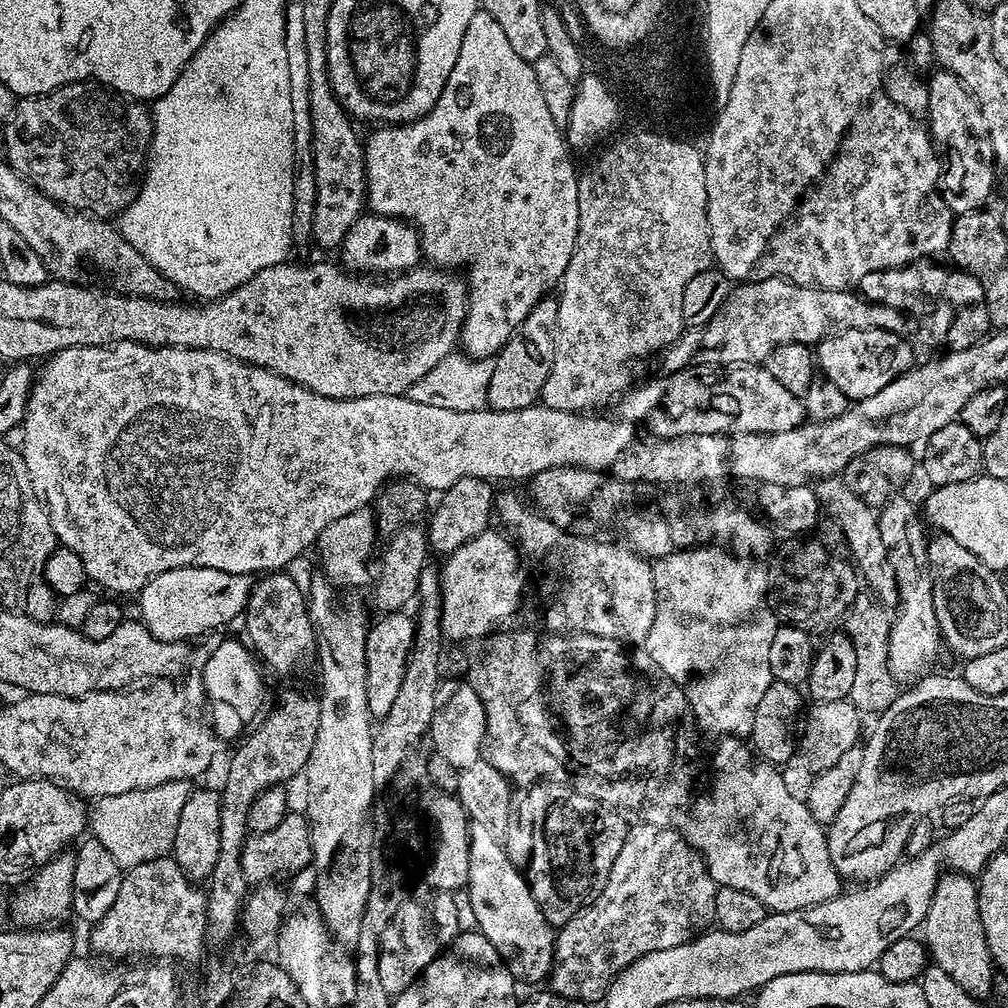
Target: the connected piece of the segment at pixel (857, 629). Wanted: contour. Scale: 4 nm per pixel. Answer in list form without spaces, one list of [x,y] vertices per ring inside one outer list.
[[[862,590],[854,598],[848,615],[844,617],[843,631],[854,642],[854,655],[858,658],[858,674],[854,674],[854,686],[850,686],[848,700],[861,714],[879,714],[896,701],[898,681],[888,665],[890,658],[890,632],[892,616],[882,601]]]

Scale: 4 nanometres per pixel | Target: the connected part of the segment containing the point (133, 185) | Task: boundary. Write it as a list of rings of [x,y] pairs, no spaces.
[[[95,82],[64,84],[61,88],[55,88],[53,92],[47,92],[41,96],[23,97],[12,109],[12,115],[7,117],[5,124],[8,124],[4,128],[4,152],[8,155],[5,156],[6,162],[21,178],[30,181],[39,192],[46,194],[56,203],[64,205],[69,210],[91,214],[97,218],[116,218],[126,206],[130,206],[130,202],[136,200],[138,185],[148,162],[148,144],[152,140],[152,113],[145,101],[133,100],[131,96],[122,96],[111,88]]]

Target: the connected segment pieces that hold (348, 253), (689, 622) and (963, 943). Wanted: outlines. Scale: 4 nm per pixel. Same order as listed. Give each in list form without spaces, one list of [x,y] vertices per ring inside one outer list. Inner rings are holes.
[[[361,214],[354,222],[354,226],[346,230],[346,238],[339,246],[338,255],[341,256],[339,259],[343,267],[353,274],[399,274],[421,263],[420,235],[406,220],[395,220],[392,216]]]
[[[723,546],[704,547],[708,548],[681,547],[670,553],[669,556],[659,557],[655,561],[652,573],[656,582],[656,618],[646,641],[646,655],[654,658],[656,665],[684,691],[692,707],[692,712],[696,715],[696,723],[705,733],[717,732],[717,737],[720,738],[725,736],[748,738],[752,734],[755,712],[759,709],[759,703],[762,702],[762,698],[766,697],[766,692],[774,681],[770,670],[770,648],[774,643],[778,617],[770,603],[770,572],[760,565],[763,563],[752,558],[735,555]]]
[[[949,871],[941,875],[934,890],[934,898],[930,902],[930,910],[926,910],[926,918],[922,925],[922,939],[928,949],[929,957],[950,974],[966,994],[977,998],[988,998],[992,995],[992,977],[994,965],[992,955],[986,946],[986,930],[982,930],[982,914],[978,914],[977,881],[971,876],[964,876],[960,872]]]

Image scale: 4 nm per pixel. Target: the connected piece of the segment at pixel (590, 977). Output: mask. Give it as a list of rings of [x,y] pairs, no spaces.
[[[645,824],[631,825],[628,828],[626,838],[622,842],[622,850],[618,850],[618,858],[614,862],[614,866],[610,866],[610,878],[606,878],[604,892],[598,894],[598,898],[594,903],[587,904],[582,911],[574,914],[574,918],[570,918],[570,922],[559,925],[556,932],[556,949],[554,950],[550,973],[551,991],[557,992],[562,998],[574,998],[585,1002],[591,1002],[591,1000],[603,1001],[605,994],[608,993],[608,987],[616,981],[619,972],[626,966],[630,966],[638,958],[658,950],[670,950],[674,946],[682,946],[709,931],[713,927],[716,918],[714,914],[714,898],[716,897],[717,887],[718,885],[714,882],[704,857],[700,855],[697,848],[690,846],[690,842],[684,836],[683,831],[677,830],[675,827],[663,828],[662,826],[646,826]]]

